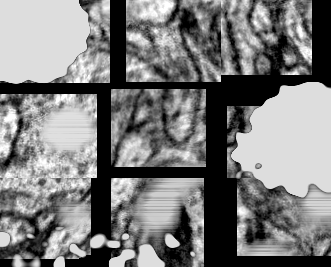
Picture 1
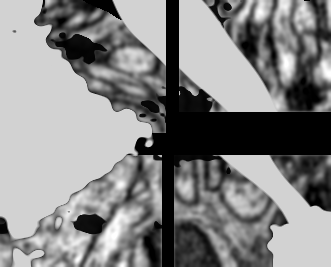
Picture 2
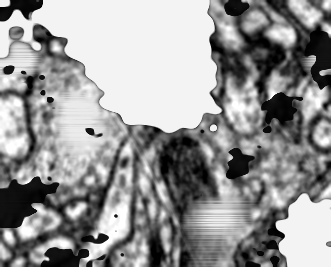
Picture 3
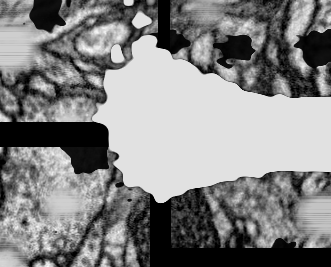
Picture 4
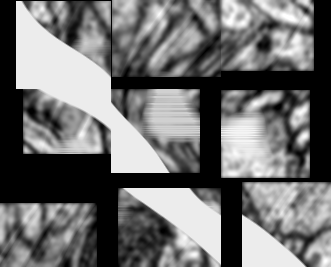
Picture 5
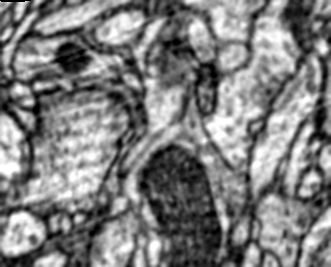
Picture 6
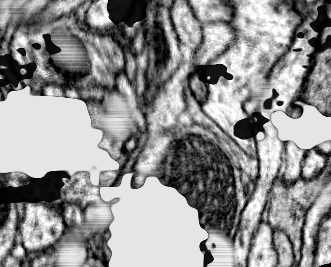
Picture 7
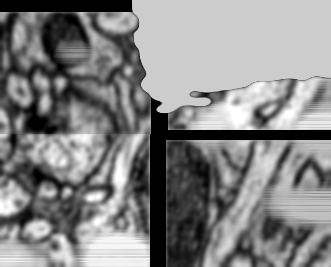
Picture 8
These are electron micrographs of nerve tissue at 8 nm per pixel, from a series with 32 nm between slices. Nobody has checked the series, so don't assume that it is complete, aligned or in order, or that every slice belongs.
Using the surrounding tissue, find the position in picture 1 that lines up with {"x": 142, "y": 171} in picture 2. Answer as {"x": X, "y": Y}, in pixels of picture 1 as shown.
{"x": 142, "y": 95}

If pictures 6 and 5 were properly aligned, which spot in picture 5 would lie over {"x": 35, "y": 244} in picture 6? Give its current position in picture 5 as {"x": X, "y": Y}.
{"x": 313, "y": 260}

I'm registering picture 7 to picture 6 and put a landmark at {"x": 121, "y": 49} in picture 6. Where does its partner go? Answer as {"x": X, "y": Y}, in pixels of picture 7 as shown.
{"x": 110, "y": 29}

